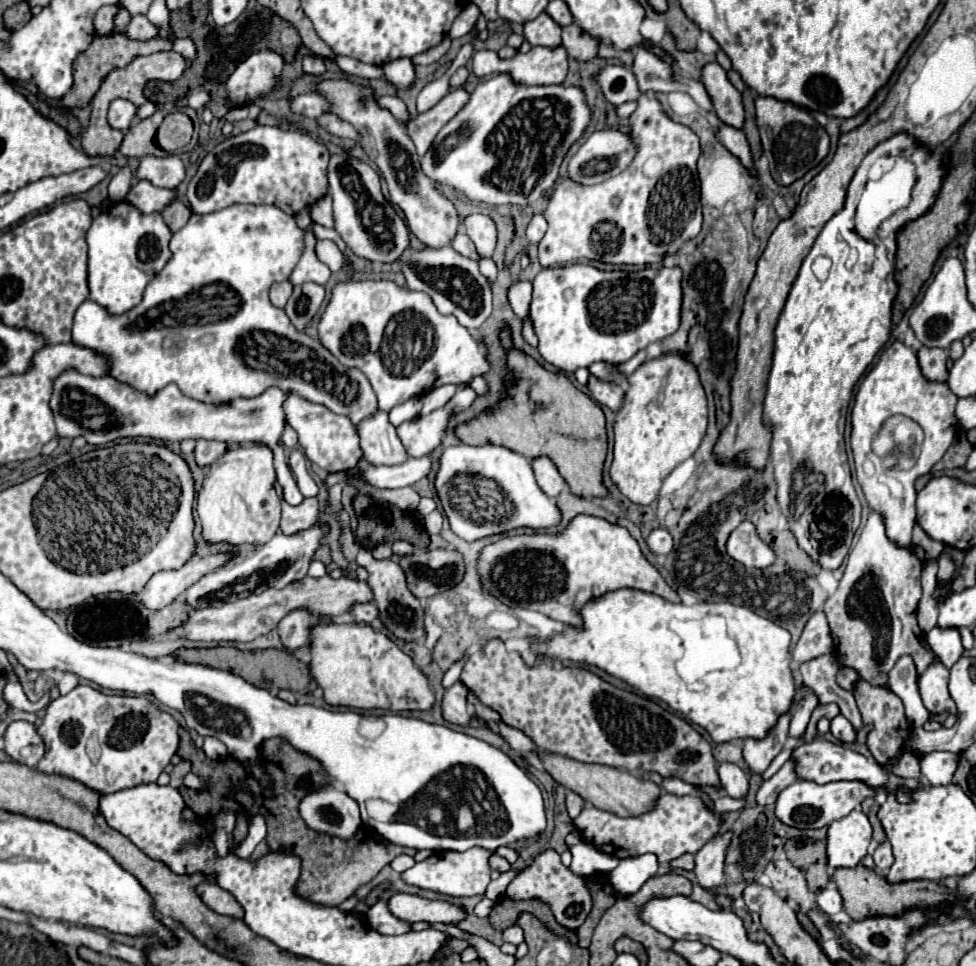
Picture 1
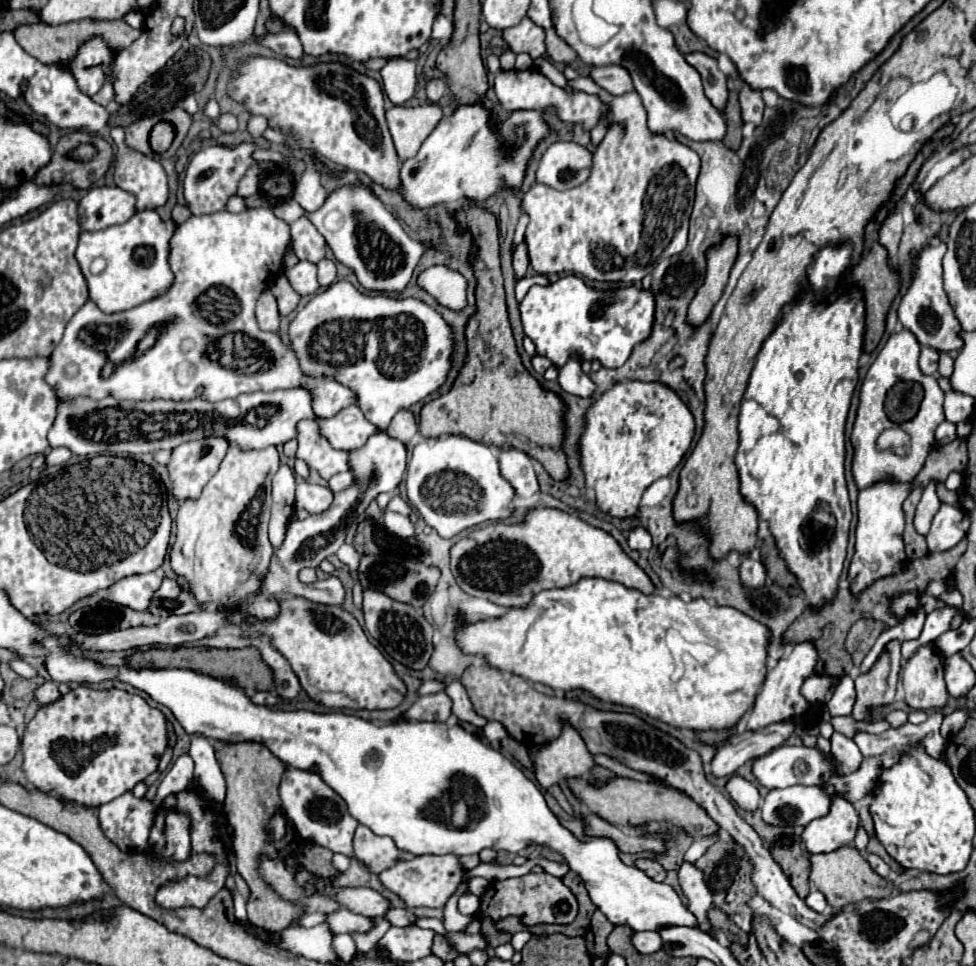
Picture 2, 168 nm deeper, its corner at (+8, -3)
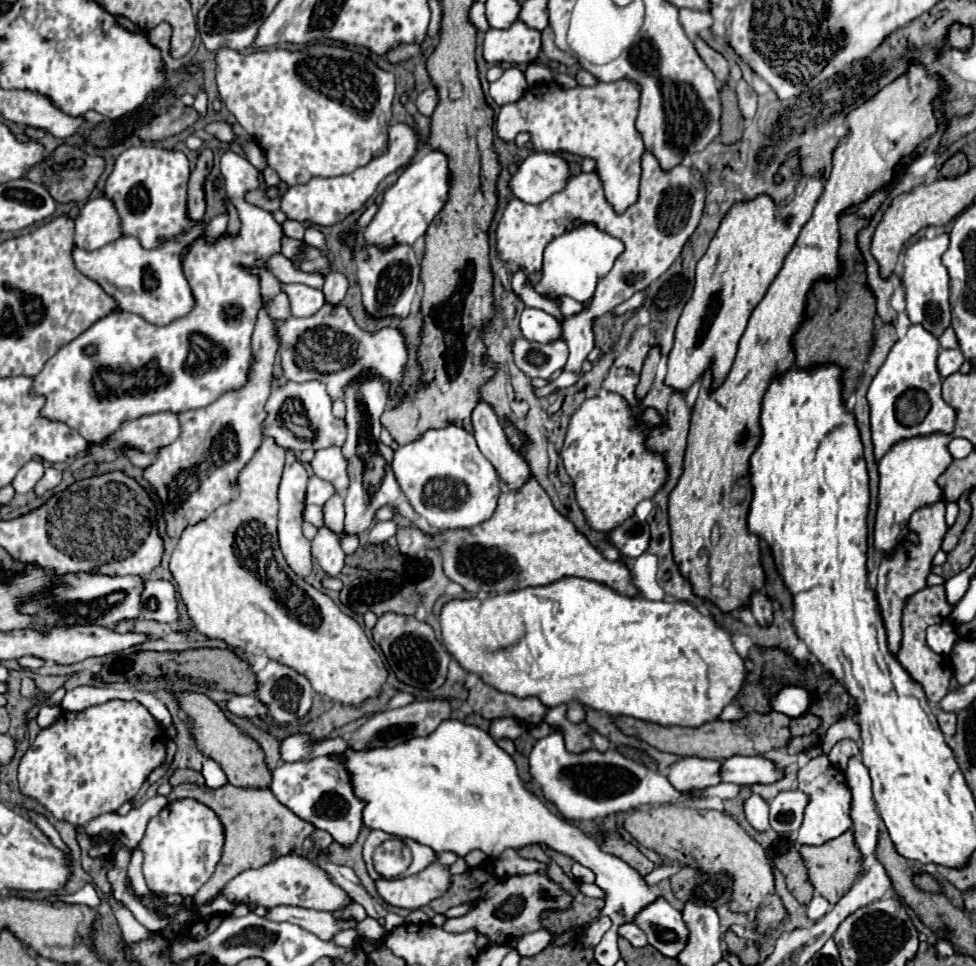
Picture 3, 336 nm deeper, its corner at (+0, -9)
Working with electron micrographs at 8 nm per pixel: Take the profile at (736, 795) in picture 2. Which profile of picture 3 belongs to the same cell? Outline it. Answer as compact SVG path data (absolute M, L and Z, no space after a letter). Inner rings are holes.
M752 794L746 802L744 802L744 812L748 822L758 830L766 830L768 828L768 804L764 798L760 798L758 794Z

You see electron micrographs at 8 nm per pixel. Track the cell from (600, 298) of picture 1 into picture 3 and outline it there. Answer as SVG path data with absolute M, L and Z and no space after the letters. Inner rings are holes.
M524 308L522 316L520 316L520 330L522 336L530 342L556 342L562 338L562 320L558 320L556 316L538 310L538 308Z

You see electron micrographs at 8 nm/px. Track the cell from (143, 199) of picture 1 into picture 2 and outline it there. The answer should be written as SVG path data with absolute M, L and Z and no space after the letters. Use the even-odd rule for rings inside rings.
M116 186L90 188L78 204L78 224L84 232L104 230L134 216L136 198Z

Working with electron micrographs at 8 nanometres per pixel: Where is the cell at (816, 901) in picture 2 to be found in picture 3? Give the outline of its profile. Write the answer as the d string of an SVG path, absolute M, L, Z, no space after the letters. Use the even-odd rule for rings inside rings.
M816 894L812 898L812 902L808 904L808 918L810 920L820 920L822 916L826 916L830 912L830 908L832 908L830 902L826 898L822 898L820 894Z

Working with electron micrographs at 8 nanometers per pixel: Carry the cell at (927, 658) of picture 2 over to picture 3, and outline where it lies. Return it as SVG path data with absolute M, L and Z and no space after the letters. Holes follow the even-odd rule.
M926 586L922 592L914 594L902 614L902 628L904 628L904 638L902 638L902 648L898 652L898 662L902 664L902 668L910 674L912 680L916 680L922 688L926 698L932 704L938 704L946 694L948 694L948 686L950 686L950 678L952 678L952 662L948 656L936 654L930 650L930 646L926 644L926 628L940 624L944 618L940 614L950 614L952 606L946 602L944 596L944 586Z

